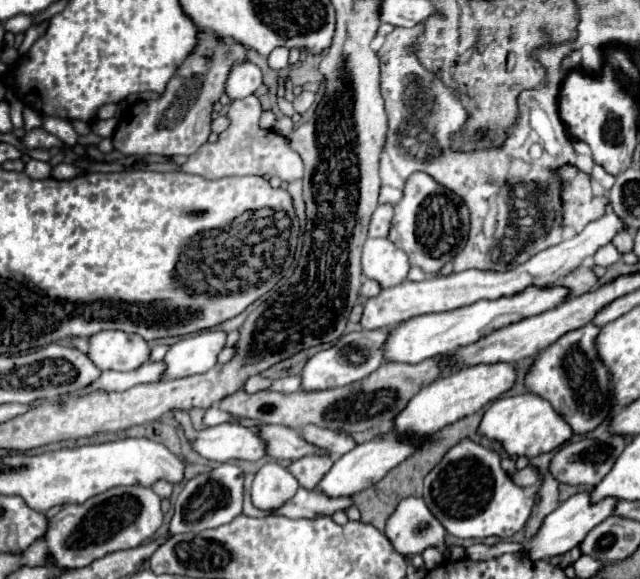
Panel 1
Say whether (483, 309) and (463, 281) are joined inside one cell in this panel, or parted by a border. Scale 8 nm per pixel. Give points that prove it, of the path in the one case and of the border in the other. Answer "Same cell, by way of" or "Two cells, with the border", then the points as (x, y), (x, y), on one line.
Two cells, with the border (421, 316), (455, 310), (478, 302), (478, 300), (495, 300), (502, 296), (511, 296), (532, 285)

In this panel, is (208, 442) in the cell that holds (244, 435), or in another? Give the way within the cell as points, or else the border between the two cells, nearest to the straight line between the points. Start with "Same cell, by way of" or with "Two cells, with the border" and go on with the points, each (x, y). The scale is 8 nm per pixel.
Same cell, by way of (209, 443)

